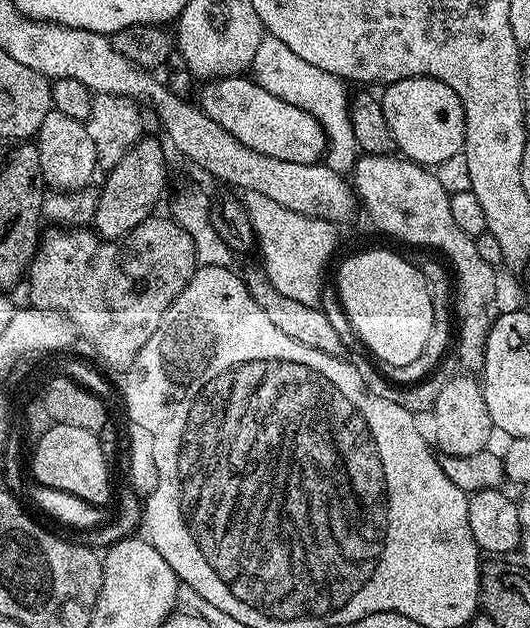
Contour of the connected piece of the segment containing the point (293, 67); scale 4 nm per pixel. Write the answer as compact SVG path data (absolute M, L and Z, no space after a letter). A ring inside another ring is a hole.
M265 36L264 42L258 47L258 52L254 54L250 73L262 88L270 91L270 95L278 95L278 99L316 117L316 122L324 128L333 162L348 160L351 162L357 156L358 150L350 116L349 86L341 77L330 75L330 71L322 71L322 67L313 67L311 63L306 63L306 59L294 55L294 51L286 47L286 43L269 36Z

